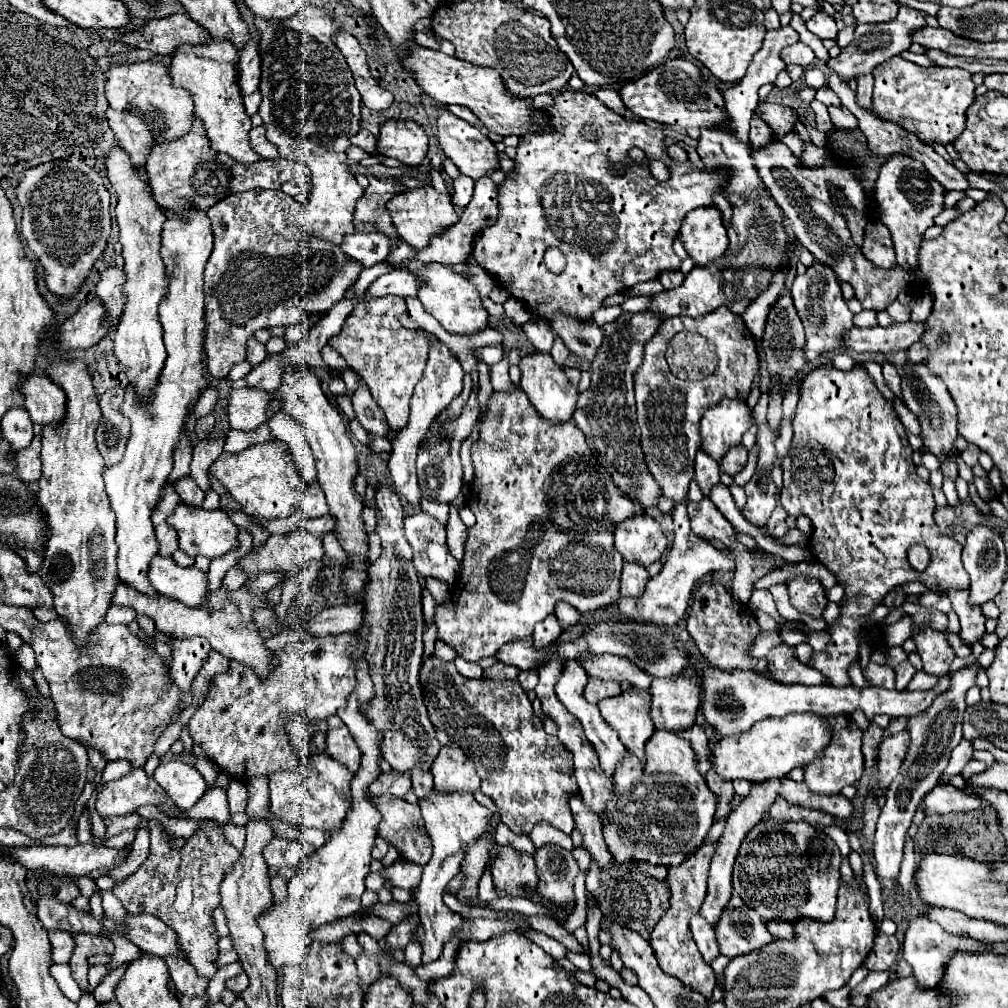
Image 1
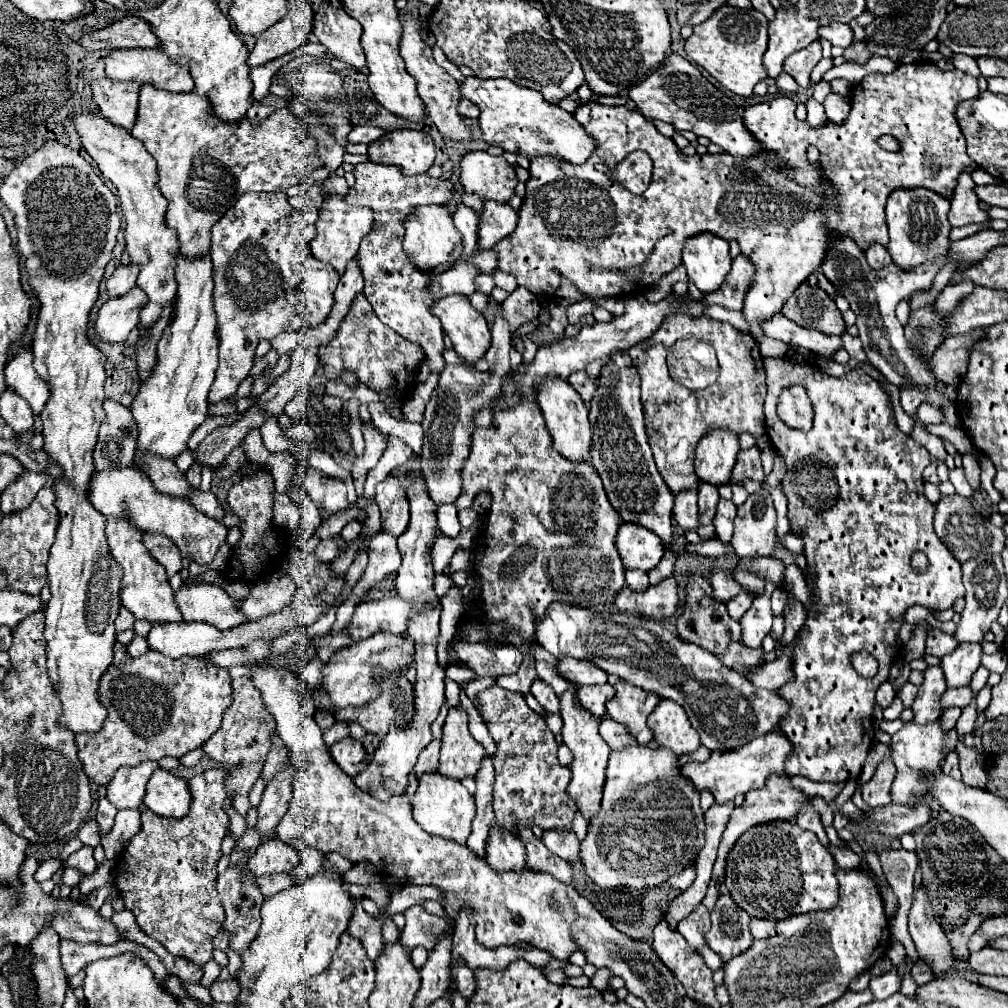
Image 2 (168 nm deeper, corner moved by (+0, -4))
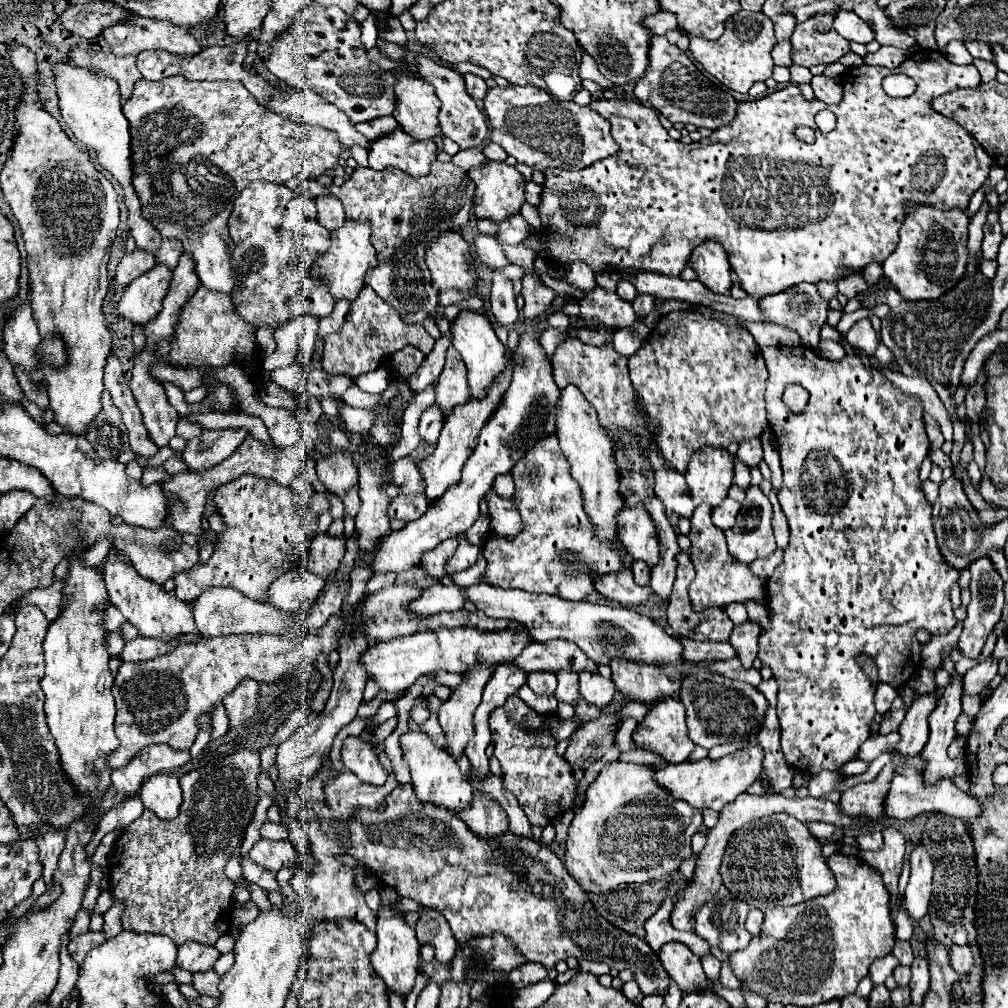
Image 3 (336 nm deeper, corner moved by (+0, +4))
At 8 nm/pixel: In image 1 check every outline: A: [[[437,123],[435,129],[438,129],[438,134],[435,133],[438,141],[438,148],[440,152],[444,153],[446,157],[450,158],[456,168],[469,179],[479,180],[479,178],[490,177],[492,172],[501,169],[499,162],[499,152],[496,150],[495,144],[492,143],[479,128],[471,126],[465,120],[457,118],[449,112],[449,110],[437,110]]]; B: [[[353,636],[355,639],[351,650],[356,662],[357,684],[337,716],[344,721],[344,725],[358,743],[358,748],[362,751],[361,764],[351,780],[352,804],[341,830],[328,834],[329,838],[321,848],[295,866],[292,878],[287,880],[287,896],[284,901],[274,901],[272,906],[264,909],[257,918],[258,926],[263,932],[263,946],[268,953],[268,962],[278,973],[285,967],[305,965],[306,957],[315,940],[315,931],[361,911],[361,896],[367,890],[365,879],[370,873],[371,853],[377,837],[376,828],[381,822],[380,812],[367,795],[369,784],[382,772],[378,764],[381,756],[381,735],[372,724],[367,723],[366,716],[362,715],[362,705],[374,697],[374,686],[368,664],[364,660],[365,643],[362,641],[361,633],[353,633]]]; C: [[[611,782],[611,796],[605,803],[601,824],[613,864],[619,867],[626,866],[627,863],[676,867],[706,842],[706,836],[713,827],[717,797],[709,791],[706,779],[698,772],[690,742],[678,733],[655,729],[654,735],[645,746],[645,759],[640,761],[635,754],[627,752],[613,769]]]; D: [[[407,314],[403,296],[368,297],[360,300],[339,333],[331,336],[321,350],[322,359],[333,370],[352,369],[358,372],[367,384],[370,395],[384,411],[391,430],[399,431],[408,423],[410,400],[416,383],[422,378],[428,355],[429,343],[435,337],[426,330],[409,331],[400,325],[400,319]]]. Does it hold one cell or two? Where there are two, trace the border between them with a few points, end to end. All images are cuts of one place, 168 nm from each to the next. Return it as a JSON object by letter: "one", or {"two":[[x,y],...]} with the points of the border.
{"A":"one","B":"one","C":"one","D":{"two":[[326,343],[339,353],[349,368]]}}

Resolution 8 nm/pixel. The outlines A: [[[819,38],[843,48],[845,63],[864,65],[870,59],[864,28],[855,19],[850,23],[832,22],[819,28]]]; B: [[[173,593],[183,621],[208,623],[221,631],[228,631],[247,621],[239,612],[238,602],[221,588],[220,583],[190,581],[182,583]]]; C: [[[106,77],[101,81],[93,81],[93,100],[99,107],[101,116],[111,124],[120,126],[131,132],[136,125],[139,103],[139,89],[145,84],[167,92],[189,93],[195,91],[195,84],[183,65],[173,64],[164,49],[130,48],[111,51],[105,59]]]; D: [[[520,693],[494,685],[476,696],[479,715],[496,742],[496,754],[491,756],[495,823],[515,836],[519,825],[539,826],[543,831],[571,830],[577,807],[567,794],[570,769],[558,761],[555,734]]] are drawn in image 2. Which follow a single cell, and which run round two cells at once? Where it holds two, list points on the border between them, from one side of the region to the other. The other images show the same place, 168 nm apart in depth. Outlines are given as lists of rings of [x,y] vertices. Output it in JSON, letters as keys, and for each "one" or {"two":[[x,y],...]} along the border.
{"A":{"two":[[849,23],[848,25],[853,37],[850,45],[843,49]]},"B":"one","C":{"two":[[106,77],[113,81],[135,81],[140,86]]},"D":"one"}

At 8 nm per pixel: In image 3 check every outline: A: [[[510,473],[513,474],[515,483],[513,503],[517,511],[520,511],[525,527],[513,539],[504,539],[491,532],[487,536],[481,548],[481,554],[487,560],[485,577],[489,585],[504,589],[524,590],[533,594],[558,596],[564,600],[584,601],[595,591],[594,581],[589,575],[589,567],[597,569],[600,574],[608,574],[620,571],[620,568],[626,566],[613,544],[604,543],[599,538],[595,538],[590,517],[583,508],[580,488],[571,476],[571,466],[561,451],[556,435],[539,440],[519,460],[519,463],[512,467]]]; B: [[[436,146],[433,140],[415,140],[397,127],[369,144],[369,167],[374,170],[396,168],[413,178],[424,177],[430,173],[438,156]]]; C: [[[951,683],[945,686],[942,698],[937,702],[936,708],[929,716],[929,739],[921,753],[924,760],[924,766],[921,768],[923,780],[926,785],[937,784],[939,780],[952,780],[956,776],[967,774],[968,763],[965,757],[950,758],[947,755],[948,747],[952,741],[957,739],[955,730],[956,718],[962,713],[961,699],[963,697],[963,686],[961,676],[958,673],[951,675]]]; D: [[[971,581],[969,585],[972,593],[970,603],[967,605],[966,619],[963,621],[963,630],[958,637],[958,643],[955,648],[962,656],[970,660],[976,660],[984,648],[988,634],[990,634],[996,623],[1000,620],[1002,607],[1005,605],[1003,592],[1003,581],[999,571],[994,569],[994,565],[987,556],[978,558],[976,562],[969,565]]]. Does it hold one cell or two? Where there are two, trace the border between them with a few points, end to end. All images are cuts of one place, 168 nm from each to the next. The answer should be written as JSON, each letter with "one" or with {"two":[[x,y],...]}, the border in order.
{"A":"one","B":"one","C":"one","D":"one"}

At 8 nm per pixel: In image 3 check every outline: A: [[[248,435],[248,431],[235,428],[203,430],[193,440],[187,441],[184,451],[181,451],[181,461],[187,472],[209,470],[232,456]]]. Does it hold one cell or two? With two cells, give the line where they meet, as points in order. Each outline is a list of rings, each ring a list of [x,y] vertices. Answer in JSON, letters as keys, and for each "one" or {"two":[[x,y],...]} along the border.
{"A":"one"}

